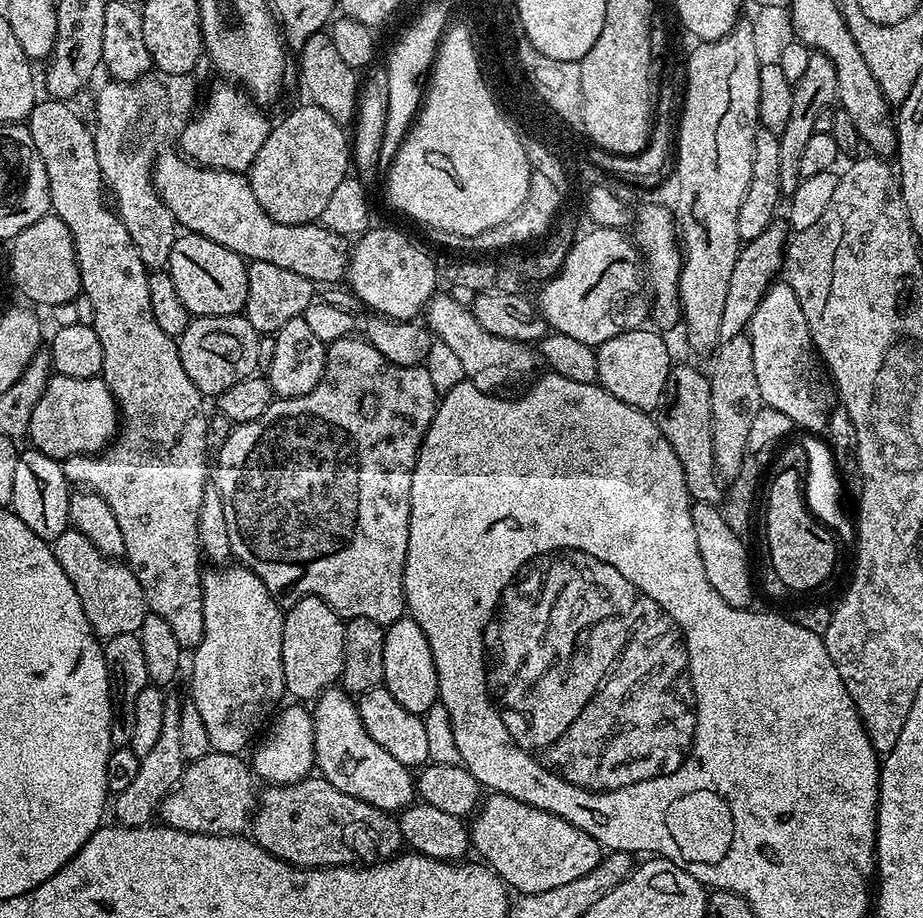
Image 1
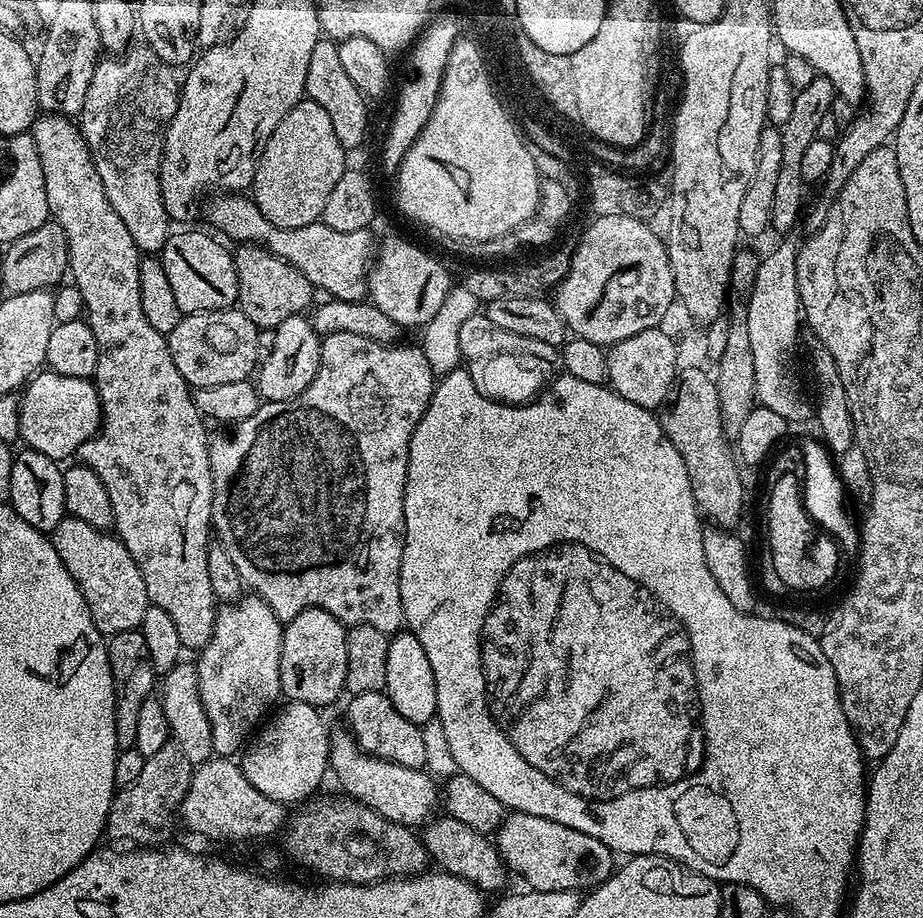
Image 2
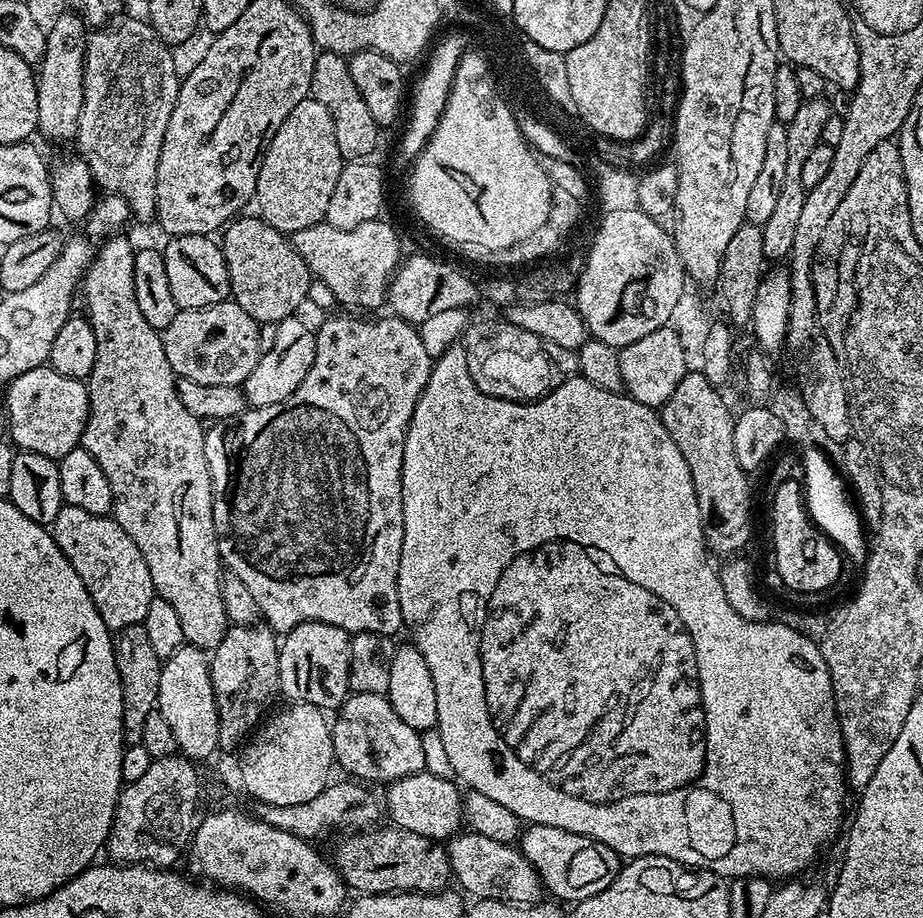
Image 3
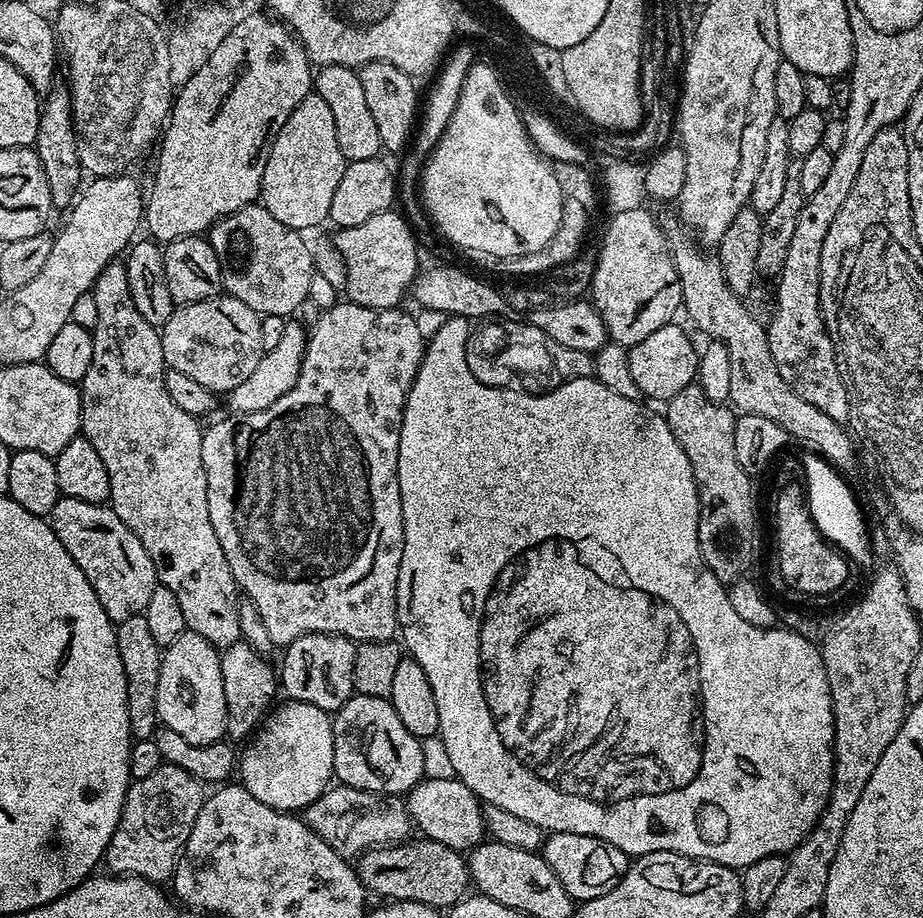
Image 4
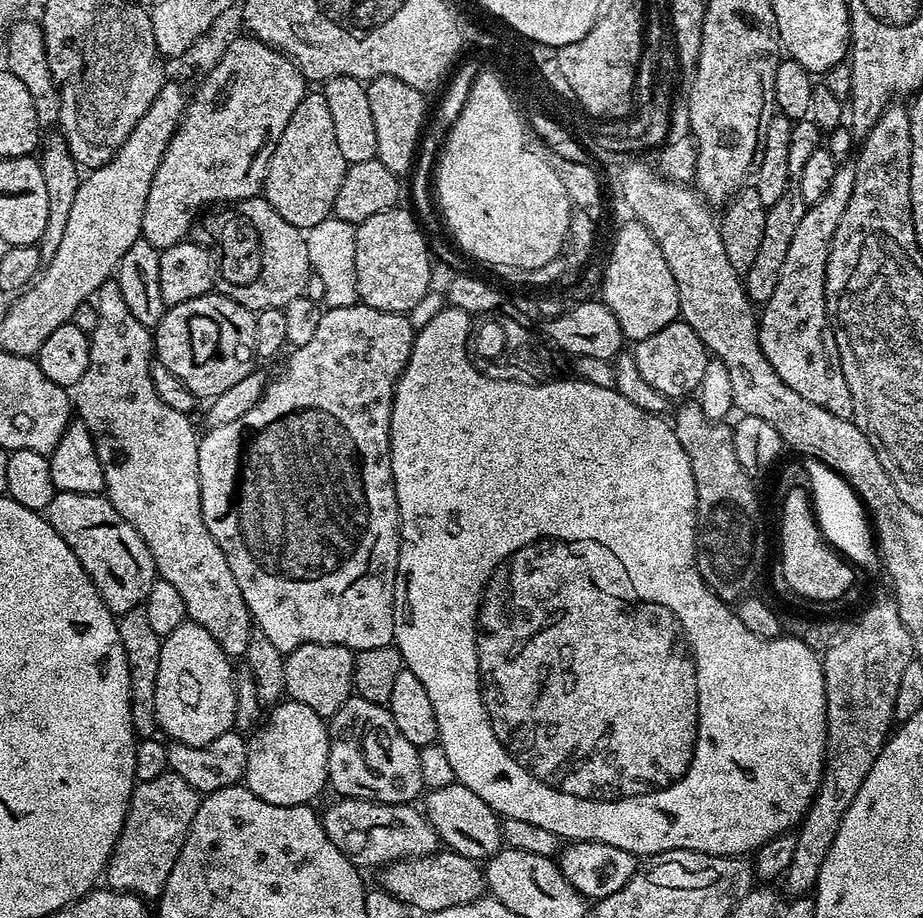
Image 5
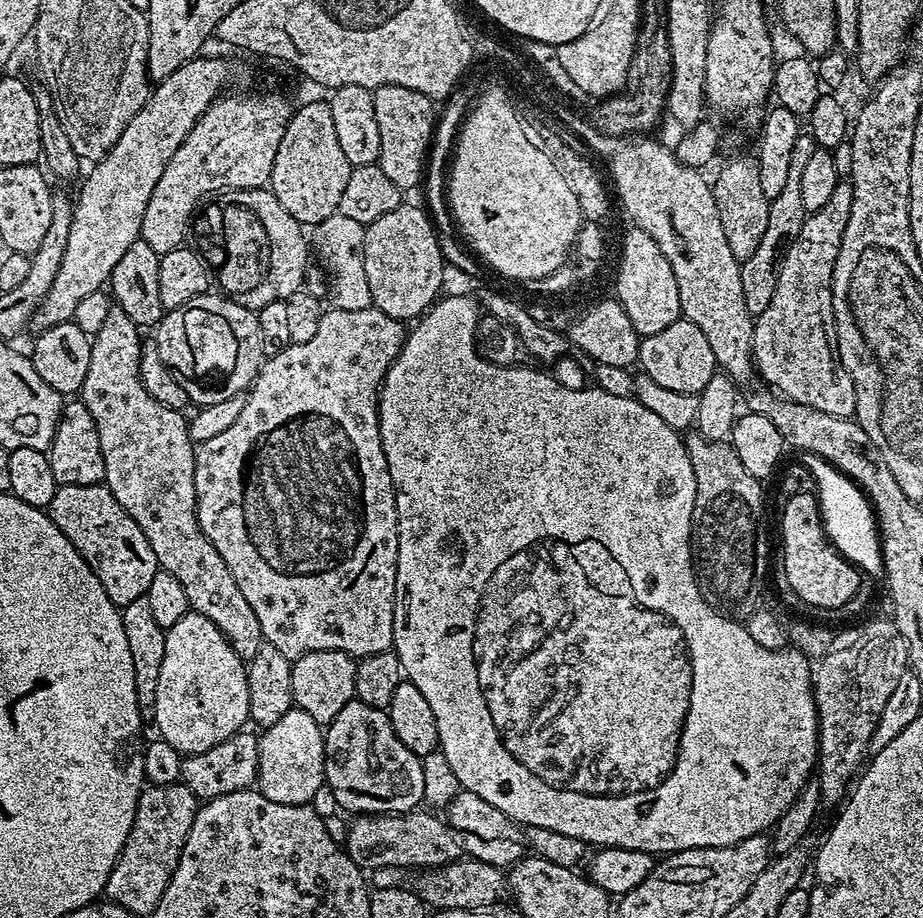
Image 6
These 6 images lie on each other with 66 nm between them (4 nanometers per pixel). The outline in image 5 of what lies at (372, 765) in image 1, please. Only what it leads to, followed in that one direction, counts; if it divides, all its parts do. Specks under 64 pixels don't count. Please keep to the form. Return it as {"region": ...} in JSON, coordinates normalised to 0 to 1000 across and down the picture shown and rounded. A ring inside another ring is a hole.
{"region":[[[497,852],[482,858],[469,858],[463,864],[464,894],[477,910],[477,918],[486,928],[495,928],[517,939],[528,938],[544,923],[544,893],[536,882],[514,861]]]}

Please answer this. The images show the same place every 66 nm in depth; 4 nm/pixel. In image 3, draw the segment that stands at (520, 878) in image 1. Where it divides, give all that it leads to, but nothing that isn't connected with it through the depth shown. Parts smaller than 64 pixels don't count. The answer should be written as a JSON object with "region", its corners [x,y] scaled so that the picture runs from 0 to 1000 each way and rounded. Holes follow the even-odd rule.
{"region":[[[572,898],[563,907],[561,916],[563,928],[579,943],[579,948],[585,953],[585,959],[595,973],[599,972],[601,979],[607,983],[623,983],[634,980],[661,965],[674,944],[673,934],[667,931],[661,922],[648,917],[642,911],[622,908],[618,904],[609,904],[605,900],[592,900],[590,898]]]}

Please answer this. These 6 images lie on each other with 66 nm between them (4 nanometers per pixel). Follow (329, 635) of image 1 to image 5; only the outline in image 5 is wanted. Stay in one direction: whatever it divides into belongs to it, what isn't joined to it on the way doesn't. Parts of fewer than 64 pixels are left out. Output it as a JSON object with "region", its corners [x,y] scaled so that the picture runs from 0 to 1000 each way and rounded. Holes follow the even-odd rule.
{"region":[[[328,702],[308,717],[312,763],[321,763],[342,775],[350,782],[359,782],[382,757],[381,720],[384,711],[379,706],[365,702]]]}

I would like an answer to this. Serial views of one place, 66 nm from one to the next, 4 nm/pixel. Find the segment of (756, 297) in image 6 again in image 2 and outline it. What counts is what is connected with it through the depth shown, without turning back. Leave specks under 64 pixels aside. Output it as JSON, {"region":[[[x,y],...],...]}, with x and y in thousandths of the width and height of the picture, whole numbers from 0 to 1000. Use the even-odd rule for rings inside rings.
{"region":[[[885,81],[882,85],[882,89],[878,89],[878,94],[866,97],[863,99],[862,106],[860,107],[860,117],[856,120],[856,129],[850,135],[845,139],[845,145],[847,146],[847,185],[843,190],[843,199],[841,206],[839,207],[839,221],[836,224],[836,243],[834,245],[835,252],[849,253],[845,255],[854,255],[858,247],[862,244],[862,239],[868,235],[872,230],[871,227],[871,205],[873,205],[873,198],[869,194],[869,171],[878,160],[878,155],[882,155],[884,147],[886,146],[886,136],[891,133],[891,129],[896,122],[900,120],[900,113],[907,107],[904,94],[894,83]]]}

